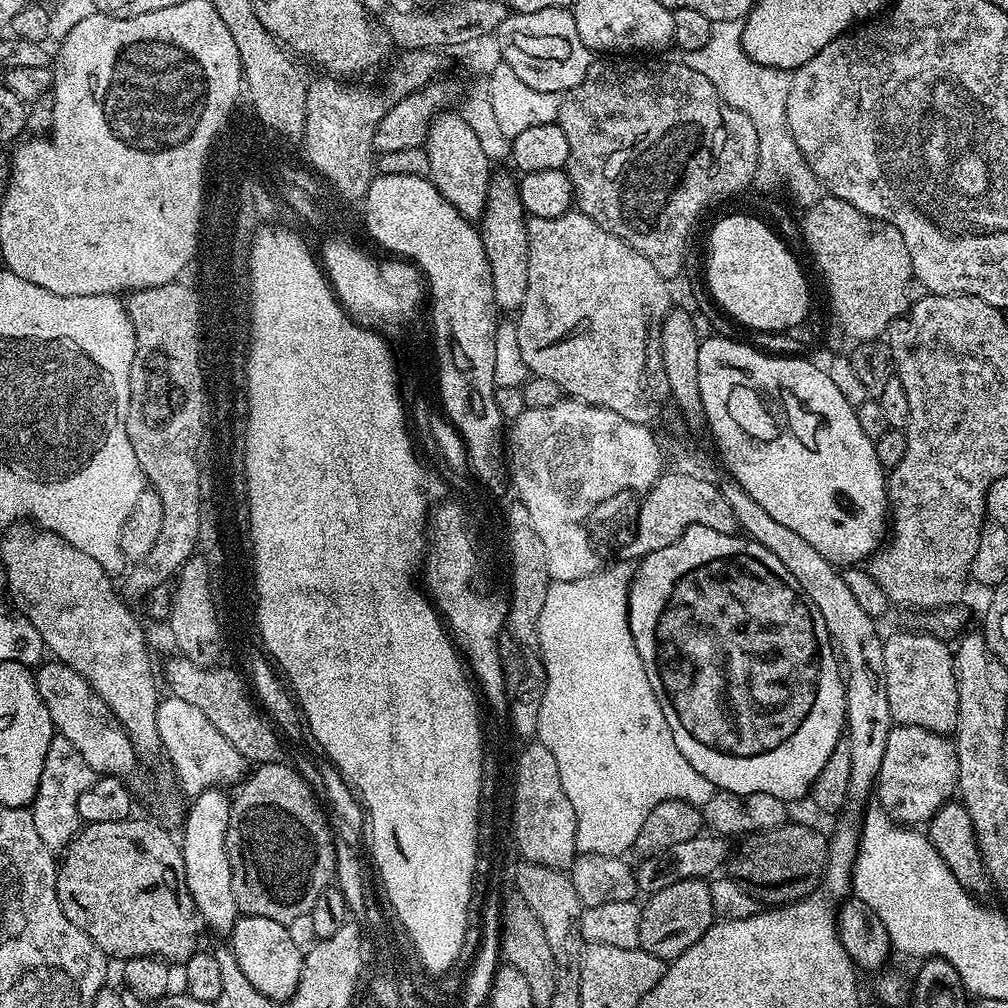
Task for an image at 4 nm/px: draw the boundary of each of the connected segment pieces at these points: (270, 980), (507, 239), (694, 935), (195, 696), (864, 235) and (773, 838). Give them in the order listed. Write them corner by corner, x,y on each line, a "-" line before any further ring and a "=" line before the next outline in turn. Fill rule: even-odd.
241,915
232,927
230,939
234,958
251,985
273,1002
291,1000
300,982
304,958
302,948
294,944
287,927
270,918
=
500,171
493,175
488,183
484,214
478,224
480,237
486,250
486,262
490,262
494,302
497,309
504,314
519,313
522,302
526,302
526,282
530,278
528,220
522,206
517,177
512,176
507,176
506,173
=
704,878
679,880
666,886
666,890
651,893
640,910
640,947
665,962
677,960
682,953
690,950
690,946
694,946
694,942
706,934
716,916
708,885
709,881
=
173,655
173,660
164,668
162,680
168,683
167,691
173,696
182,698
182,702
190,702
190,706
202,710
206,718
238,750
238,754
244,757
245,761
253,765
274,764
281,759
280,742
281,737
274,727
273,721
259,707
248,704
247,697
244,696
243,688
236,676
231,672
200,672
199,669
192,668
185,656
-
277,736
277,737
276,737
=
824,194
821,200
803,215
803,247
816,259
815,269
818,273
828,277
839,328
852,336
871,336
873,341
879,341
891,324
904,315
909,305
905,299
904,288
906,280
913,277
912,263
910,250
906,250
906,242
902,242
902,234
898,234
893,224
862,214
862,210
850,206
850,202
831,194
=
786,822
769,832
754,832
739,841
740,849
727,861
726,872
764,906
790,904
817,891
828,861
828,836
808,824

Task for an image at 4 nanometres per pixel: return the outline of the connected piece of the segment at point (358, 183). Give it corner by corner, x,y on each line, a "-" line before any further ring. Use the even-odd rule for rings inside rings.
413,48
399,53
396,65
388,72
384,80
384,89
381,92
371,92
356,82
345,82
340,78
313,79
306,94
306,122
304,123
304,156
309,160
311,171
317,177
325,176
332,183
332,188
344,200
363,201
368,187
372,185
374,175
374,130
378,130
378,122
402,98
411,92
419,92
426,85
433,83
440,72
439,51
427,48

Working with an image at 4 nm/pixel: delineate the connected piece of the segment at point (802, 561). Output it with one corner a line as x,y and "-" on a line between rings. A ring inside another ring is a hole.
728,478
725,481
725,484
719,485
720,493
723,494
730,510
734,510
734,518
739,531
758,546
766,546
766,550
770,550
770,554
774,554
774,558
778,558
778,562
782,562
782,566
786,566
786,570
790,570
790,574
794,574
794,582
798,582
798,586
802,586
802,590
806,590
806,598
810,598
810,602
814,602
814,606
818,606
818,614
822,614
822,622
826,622
826,630
832,637
835,651
846,669
844,714
846,717
846,738
850,742
848,800
854,802
854,800
865,799
864,801
867,801
869,799
867,796
873,795
876,779
882,770
882,754
886,754
886,738
892,733
894,727
894,721
890,714
890,702
886,698
884,640
882,635
880,636
879,630
876,629
877,621
870,614
866,614
862,610
862,606
858,606
858,601
855,600
846,586
843,571
837,565
822,558
822,554
818,554
818,550
814,550
814,546
810,546
810,542
805,542
799,534
794,534
794,530
789,530
788,527
782,526
782,522
770,518
770,514
766,514
766,510
762,510
762,506
758,506
758,502
754,502
754,498
750,498
750,494
746,494
746,490
742,490
742,486
737,484
735,480

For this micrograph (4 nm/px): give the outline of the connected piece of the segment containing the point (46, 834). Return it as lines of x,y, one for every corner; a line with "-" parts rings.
53,735
50,746
46,750
46,766
42,766
42,778
38,782
36,799
30,805
34,818
34,826
42,837
42,842
54,854
63,853
68,843
76,837
82,827
78,814
78,797
96,781
98,773
89,766
86,758
78,754
78,750
65,736

